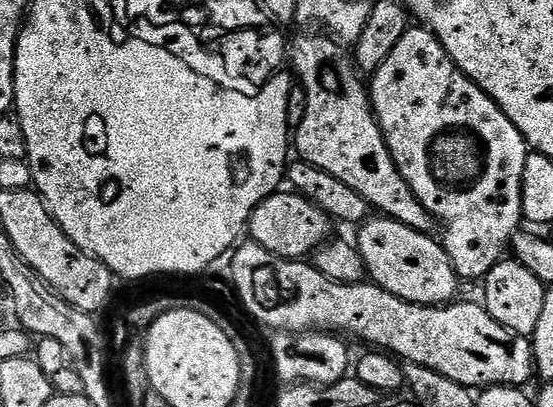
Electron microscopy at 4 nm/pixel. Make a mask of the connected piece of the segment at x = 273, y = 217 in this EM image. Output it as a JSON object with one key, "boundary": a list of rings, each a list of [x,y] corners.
{"boundary":[[[280,191],[265,198],[255,208],[249,222],[249,237],[275,257],[307,259],[328,240],[330,233],[327,232],[331,228],[331,218],[326,217],[312,201],[294,191]]]}

